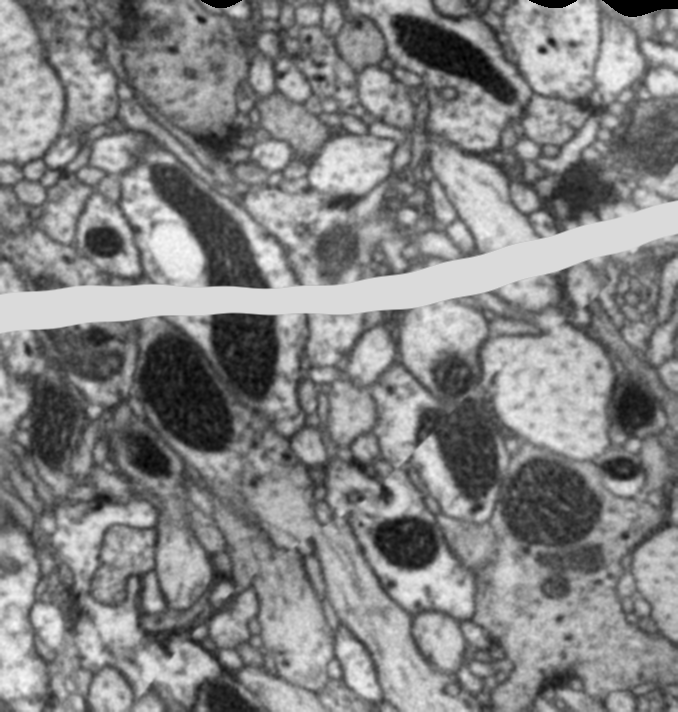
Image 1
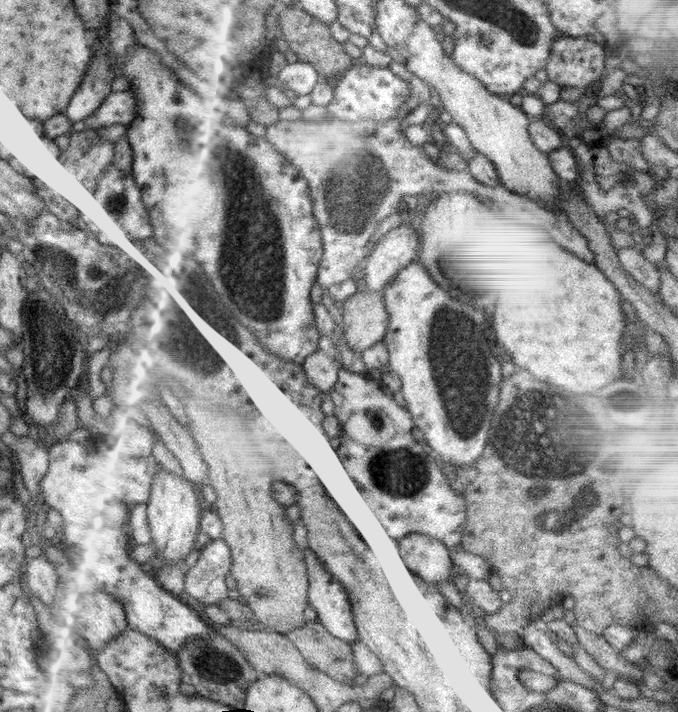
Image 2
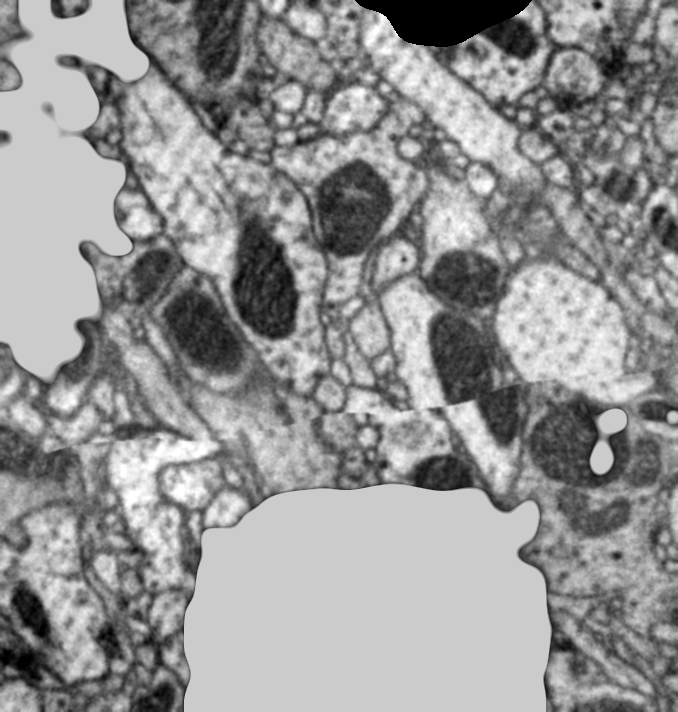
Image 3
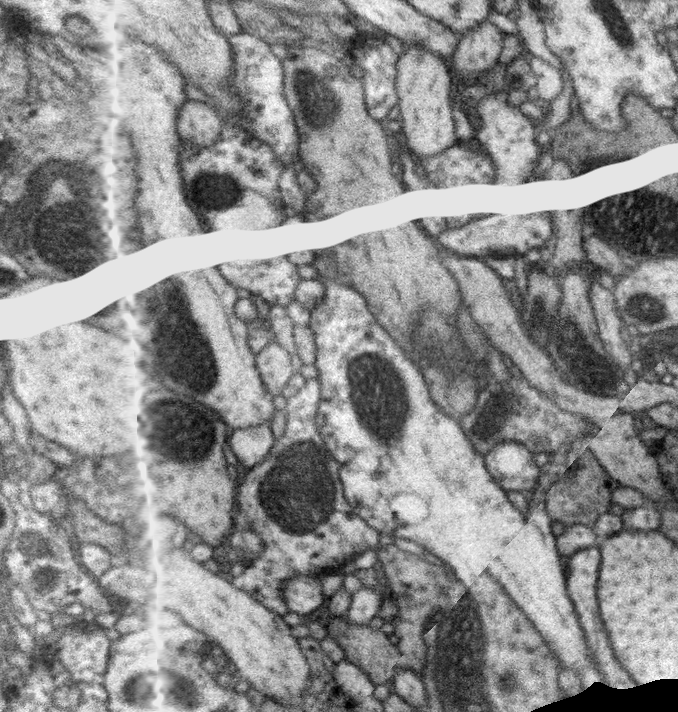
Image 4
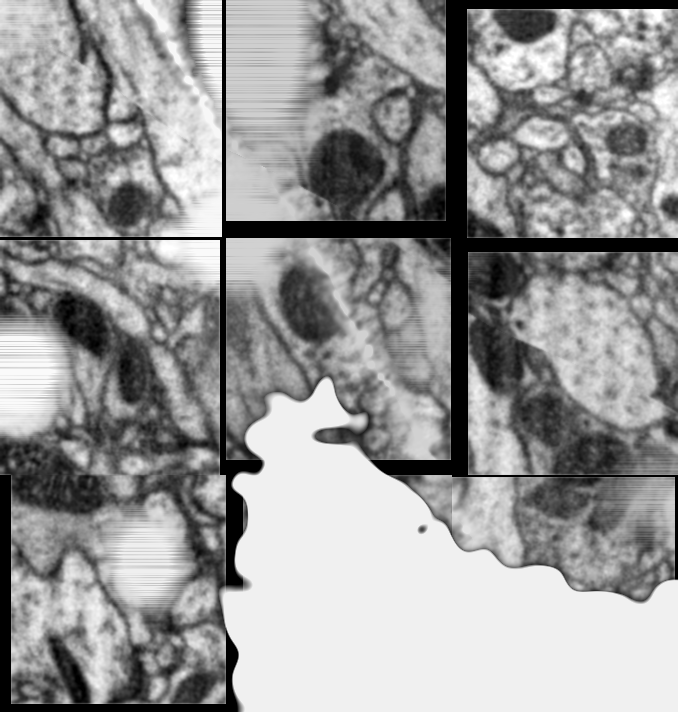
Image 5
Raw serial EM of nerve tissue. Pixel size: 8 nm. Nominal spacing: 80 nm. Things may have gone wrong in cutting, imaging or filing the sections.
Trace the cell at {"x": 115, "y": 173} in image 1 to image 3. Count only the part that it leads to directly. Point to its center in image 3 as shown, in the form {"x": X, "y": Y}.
{"x": 107, "y": 118}

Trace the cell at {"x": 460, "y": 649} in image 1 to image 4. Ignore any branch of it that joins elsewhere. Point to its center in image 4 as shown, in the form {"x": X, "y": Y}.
{"x": 198, "y": 124}

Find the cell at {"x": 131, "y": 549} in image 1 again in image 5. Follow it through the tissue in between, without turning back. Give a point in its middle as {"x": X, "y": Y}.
{"x": 218, "y": 491}

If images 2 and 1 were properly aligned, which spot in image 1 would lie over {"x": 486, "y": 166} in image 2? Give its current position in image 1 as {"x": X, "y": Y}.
{"x": 465, "y": 226}

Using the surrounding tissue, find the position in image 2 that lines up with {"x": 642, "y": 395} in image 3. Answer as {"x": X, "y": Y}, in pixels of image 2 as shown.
{"x": 615, "y": 387}

